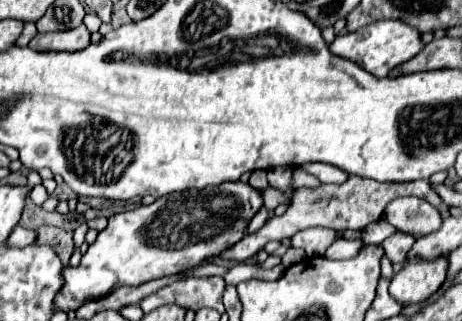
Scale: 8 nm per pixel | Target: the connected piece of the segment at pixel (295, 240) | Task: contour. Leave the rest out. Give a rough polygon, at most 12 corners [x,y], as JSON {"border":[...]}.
{"border":[[304,229],[292,237],[292,247],[308,257],[322,257],[336,241],[332,229]]}

